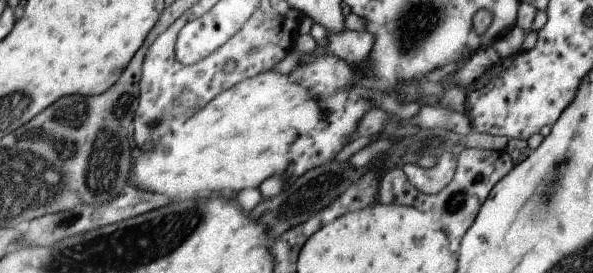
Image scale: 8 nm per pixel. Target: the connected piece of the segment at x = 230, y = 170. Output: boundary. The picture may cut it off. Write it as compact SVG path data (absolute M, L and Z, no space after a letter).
M262 71L219 94L200 112L190 116L184 126L168 134L166 142L158 144L152 152L137 151L131 170L131 186L168 194L178 200L188 200L204 190L226 190L226 193L239 195L246 188L259 188L260 182L268 176L284 176L292 170L290 150L292 142L300 136L294 122L294 112L302 114L312 108L310 104L316 106L314 98L310 96L310 88L306 88L302 82L294 82L288 75L276 71Z

